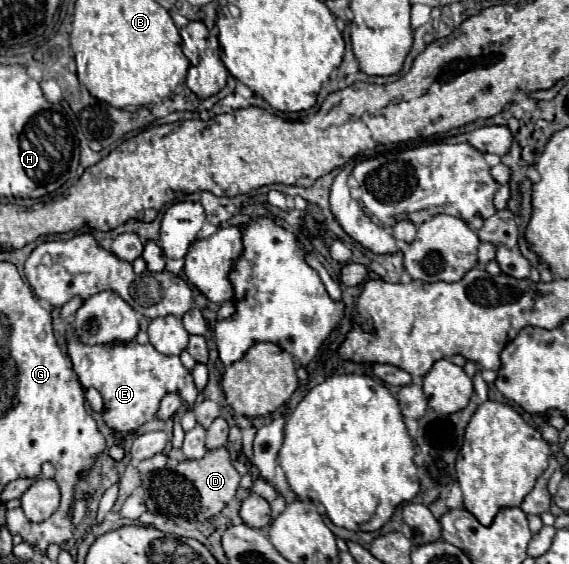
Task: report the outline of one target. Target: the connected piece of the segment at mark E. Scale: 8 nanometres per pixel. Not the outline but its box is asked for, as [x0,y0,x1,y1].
[68,342,198,432]

